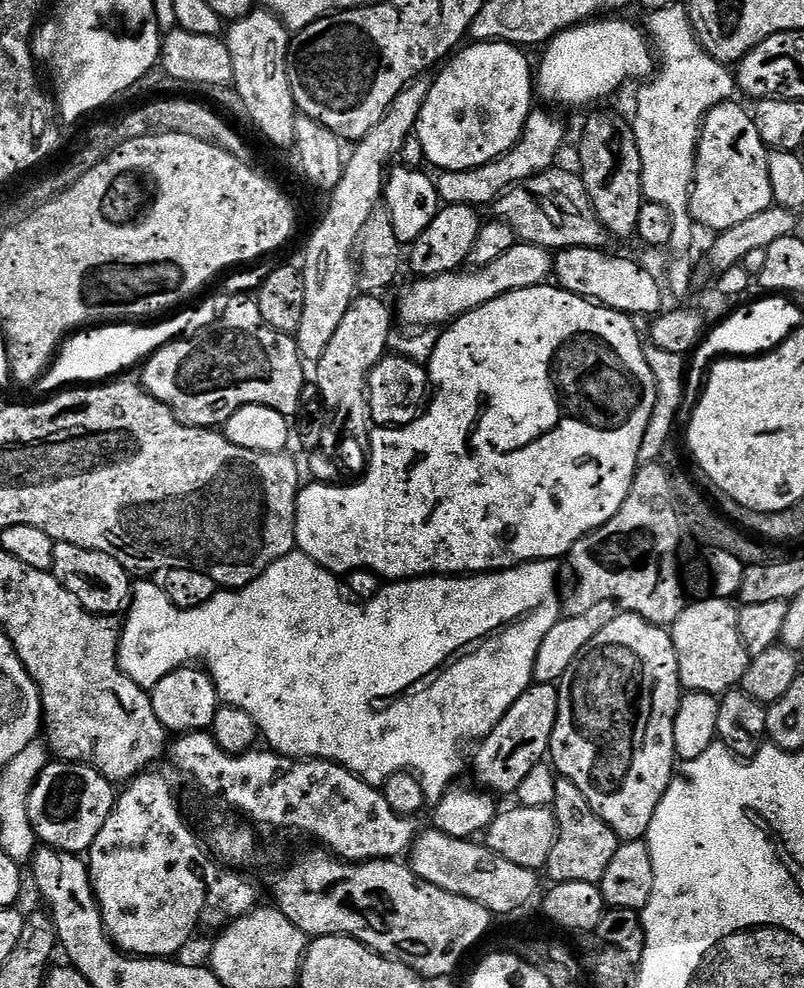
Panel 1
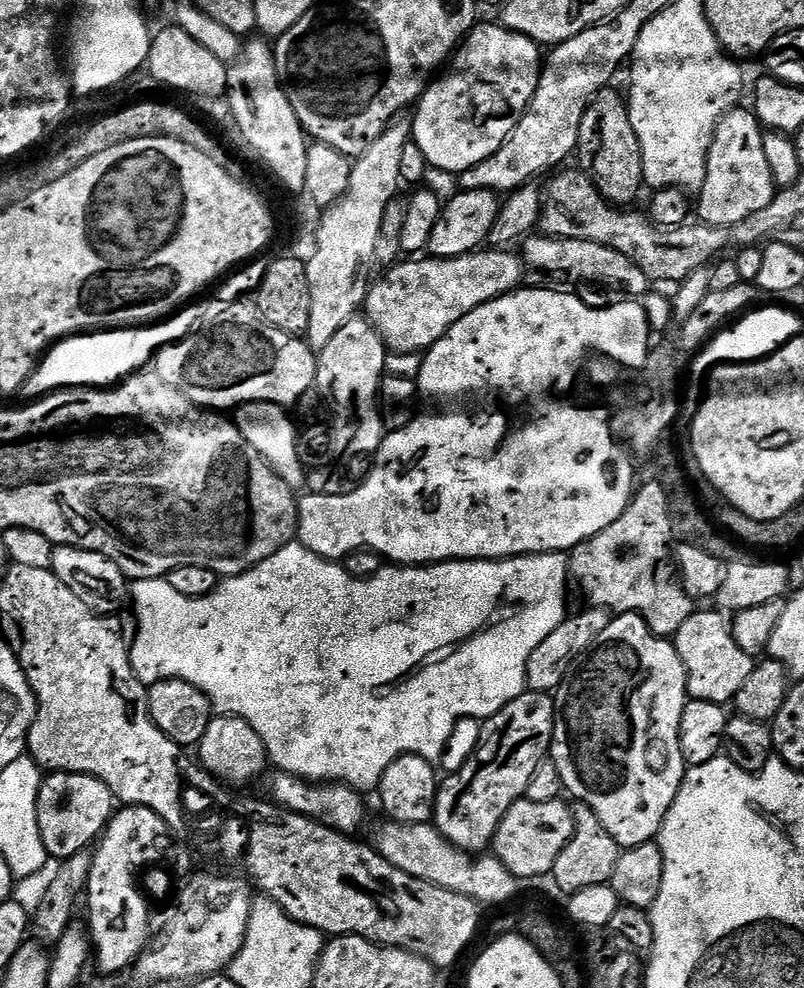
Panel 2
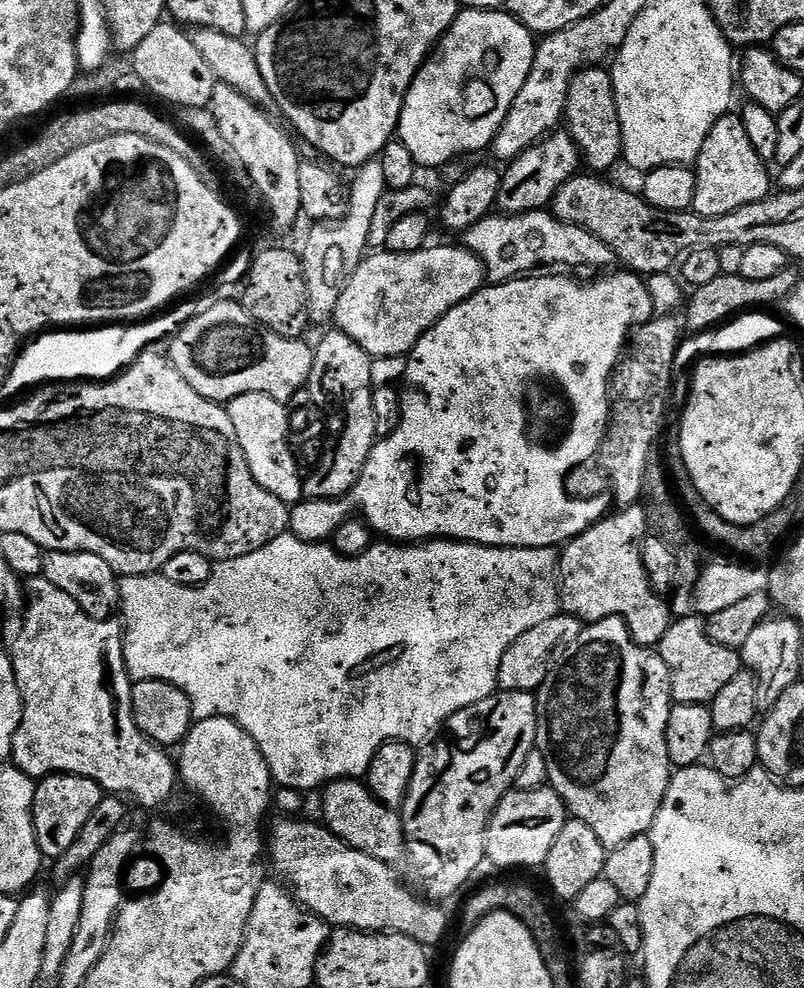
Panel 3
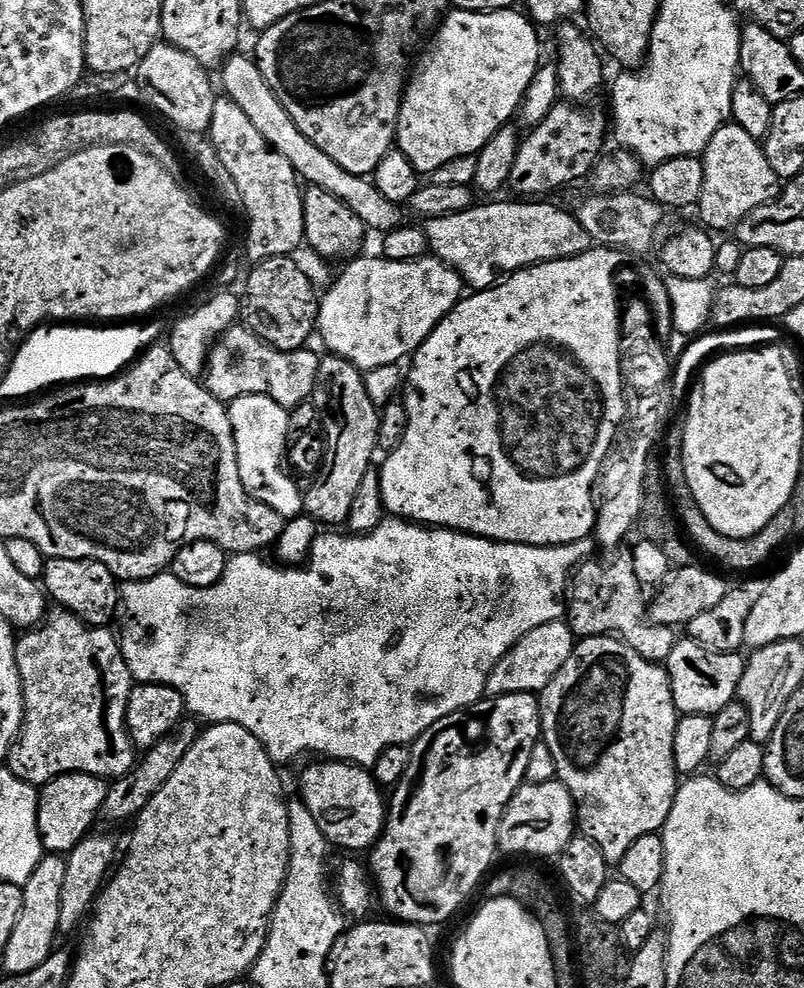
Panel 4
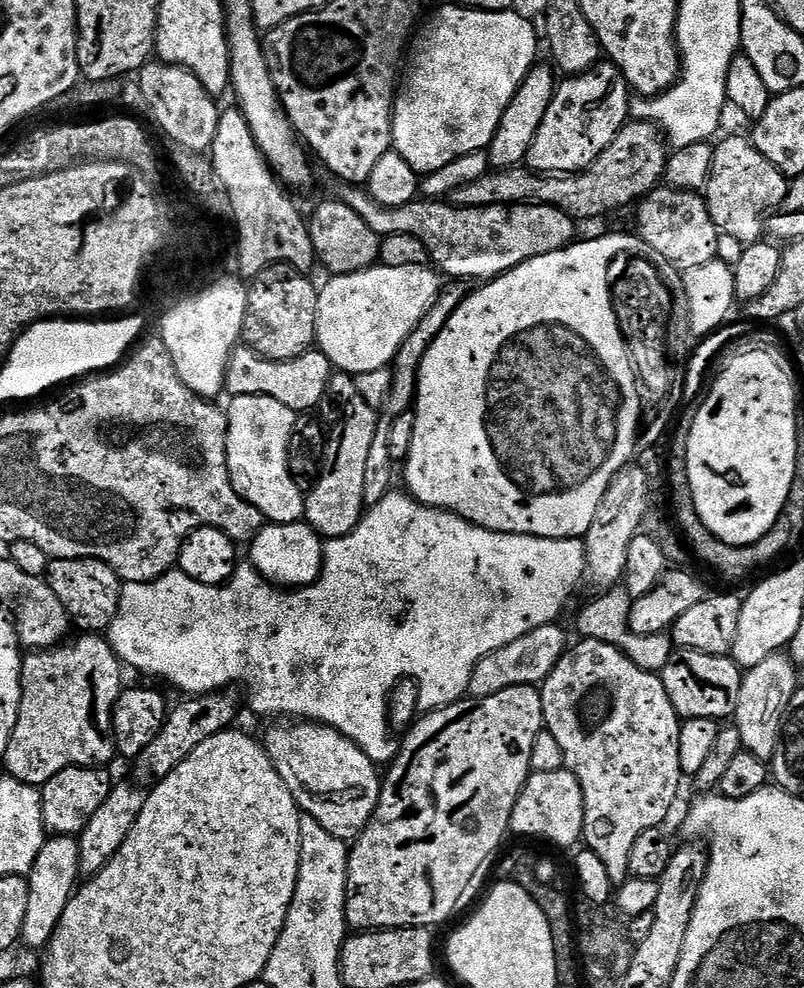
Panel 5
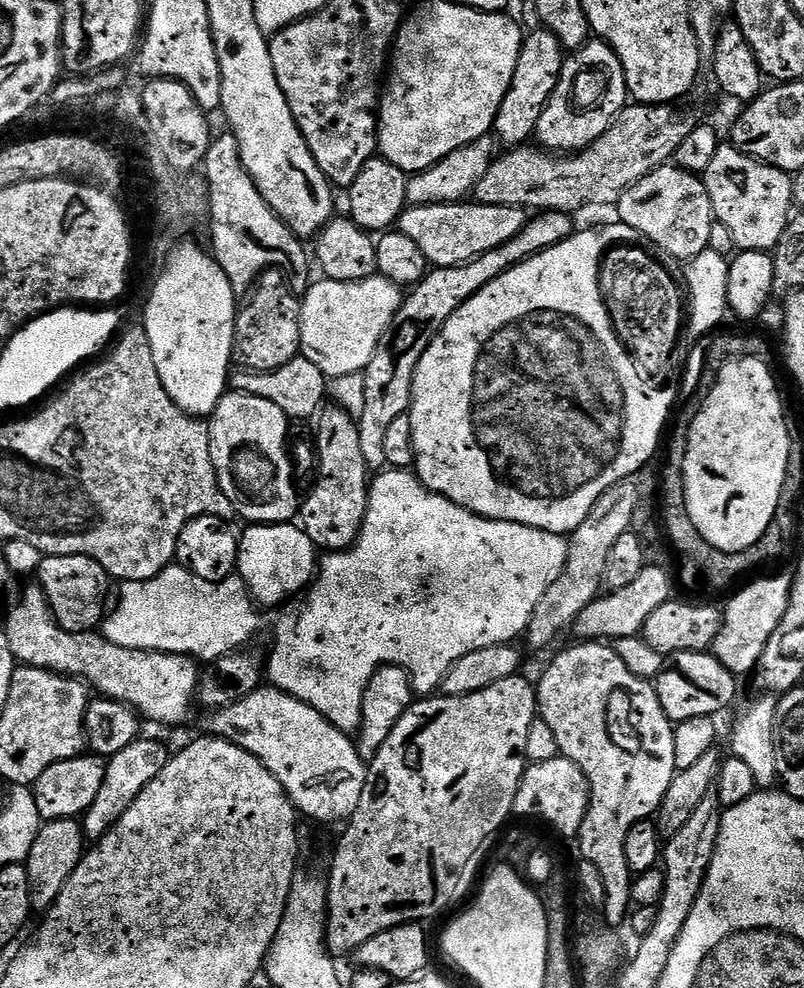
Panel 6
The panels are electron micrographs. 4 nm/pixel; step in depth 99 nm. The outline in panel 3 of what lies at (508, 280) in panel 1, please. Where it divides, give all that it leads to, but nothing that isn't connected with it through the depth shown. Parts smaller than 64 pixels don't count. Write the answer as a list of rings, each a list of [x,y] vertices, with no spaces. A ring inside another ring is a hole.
[[[425,246],[422,250],[411,252],[410,254],[398,254],[397,252],[389,252],[380,250],[377,256],[373,254],[365,255],[363,262],[358,270],[350,278],[350,282],[345,286],[344,293],[340,295],[340,301],[336,307],[336,315],[334,324],[339,331],[345,332],[350,338],[354,338],[354,342],[358,342],[358,346],[362,346],[362,350],[366,350],[368,355],[373,358],[381,357],[407,357],[412,349],[416,347],[416,343],[426,335],[430,329],[437,324],[442,317],[450,310],[457,308],[462,302],[469,300],[473,294],[479,292],[486,284],[486,271],[484,264],[476,257],[473,252],[468,251],[463,246],[457,248],[432,248],[433,246]]]

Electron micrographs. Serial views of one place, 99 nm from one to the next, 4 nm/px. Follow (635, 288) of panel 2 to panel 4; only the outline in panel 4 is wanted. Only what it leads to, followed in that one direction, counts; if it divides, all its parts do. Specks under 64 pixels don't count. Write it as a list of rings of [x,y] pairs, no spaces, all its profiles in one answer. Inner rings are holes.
[[[552,202],[516,203],[520,204],[477,203],[473,207],[462,210],[458,214],[450,214],[446,218],[424,220],[422,227],[428,238],[431,255],[459,272],[473,289],[483,290],[496,287],[505,274],[519,272],[522,268],[532,268],[536,264],[549,264],[555,260],[581,256],[593,247],[594,242],[582,226],[579,215],[572,213],[571,216],[566,209],[559,208],[556,204],[548,204]]]

